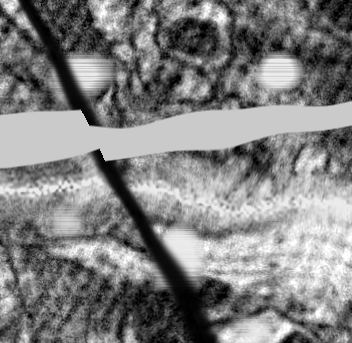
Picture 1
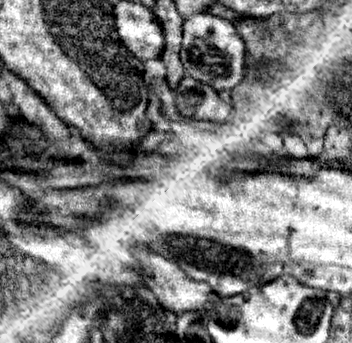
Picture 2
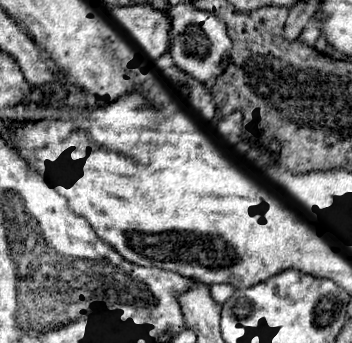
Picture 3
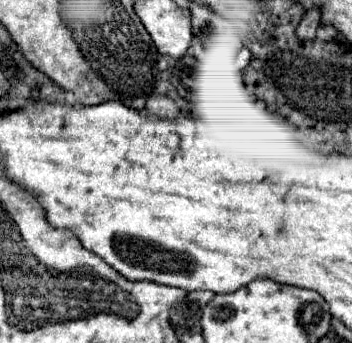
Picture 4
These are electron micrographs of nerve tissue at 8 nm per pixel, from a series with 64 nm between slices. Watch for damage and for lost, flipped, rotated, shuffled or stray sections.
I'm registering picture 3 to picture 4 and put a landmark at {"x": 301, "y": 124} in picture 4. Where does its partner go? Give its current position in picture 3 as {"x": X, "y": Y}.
{"x": 283, "y": 131}

